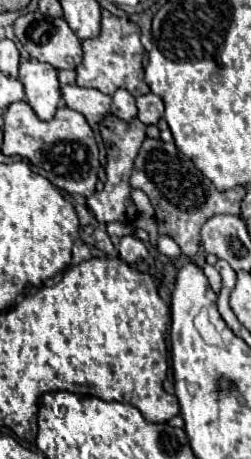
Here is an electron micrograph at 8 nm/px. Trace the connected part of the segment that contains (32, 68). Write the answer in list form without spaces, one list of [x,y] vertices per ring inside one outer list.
[[[36,59],[20,63],[20,81],[26,89],[26,103],[42,121],[50,121],[58,109],[60,83],[56,73],[56,67]]]

